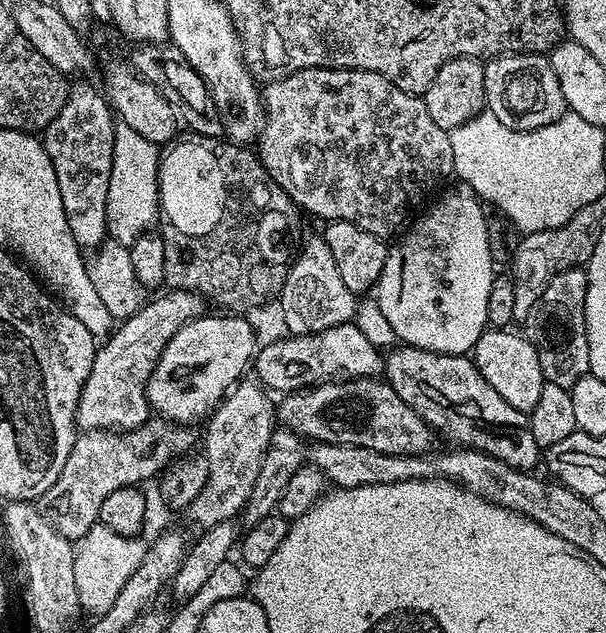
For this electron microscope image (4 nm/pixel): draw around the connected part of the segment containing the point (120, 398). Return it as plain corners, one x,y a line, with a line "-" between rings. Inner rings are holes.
185,289
167,292
159,299
151,298
137,313
121,320
117,330
103,342
107,343
95,350
94,364
84,381
76,408
76,423
83,432
131,431
151,418
152,412
146,401
146,382
154,363
171,337
204,311
203,296

